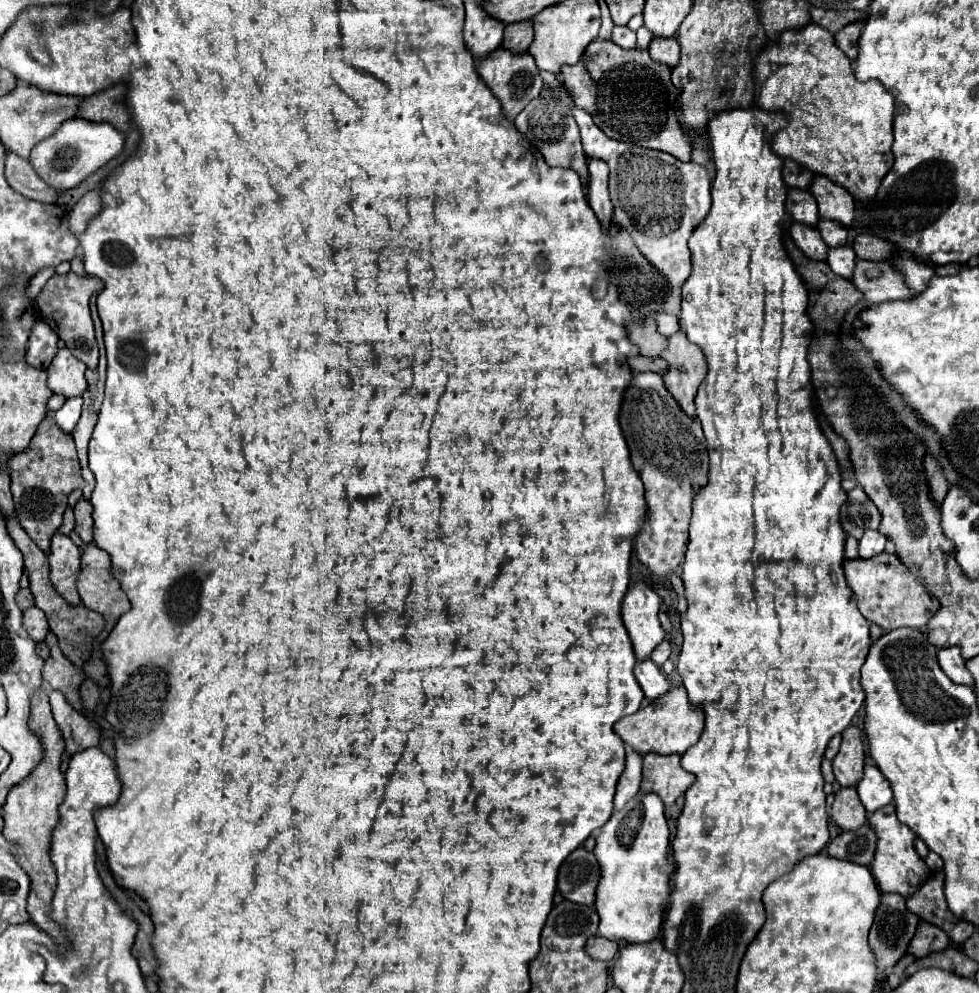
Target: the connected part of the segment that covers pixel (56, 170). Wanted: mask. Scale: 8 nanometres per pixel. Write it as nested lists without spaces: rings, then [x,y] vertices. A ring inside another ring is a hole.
[[[70,119],[64,121],[54,135],[40,141],[32,149],[28,161],[32,163],[32,169],[40,175],[40,179],[48,183],[52,189],[68,191],[76,187],[80,181],[84,181],[90,173],[106,165],[110,159],[120,155],[122,147],[124,147],[124,137],[112,125],[108,123],[96,125],[84,119]]]

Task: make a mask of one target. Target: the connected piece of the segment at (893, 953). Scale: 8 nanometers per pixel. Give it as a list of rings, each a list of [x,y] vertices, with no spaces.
[[[882,893],[880,905],[870,929],[870,947],[876,955],[878,971],[890,971],[906,953],[910,939],[918,927],[918,917],[906,909],[904,897],[896,893]]]

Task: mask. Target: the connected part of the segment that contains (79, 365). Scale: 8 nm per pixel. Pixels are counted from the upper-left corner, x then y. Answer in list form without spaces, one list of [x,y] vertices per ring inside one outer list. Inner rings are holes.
[[[66,347],[56,353],[48,367],[48,387],[64,397],[78,397],[88,387],[84,379],[86,365]]]

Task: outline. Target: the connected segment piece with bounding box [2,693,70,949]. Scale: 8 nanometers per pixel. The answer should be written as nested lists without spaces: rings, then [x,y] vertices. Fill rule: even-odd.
[[[38,693],[32,699],[32,727],[36,727],[36,731],[42,737],[42,745],[44,745],[44,759],[40,761],[40,765],[28,775],[28,779],[24,779],[22,783],[18,783],[18,787],[12,787],[12,791],[6,797],[6,803],[2,807],[2,817],[4,817],[4,837],[12,839],[14,843],[20,845],[20,849],[16,851],[20,865],[24,867],[24,871],[30,875],[32,879],[32,889],[28,895],[28,913],[30,919],[42,929],[46,931],[50,937],[54,937],[62,947],[70,949],[70,941],[64,935],[64,929],[52,921],[50,917],[50,905],[52,905],[52,897],[54,897],[54,889],[56,889],[56,871],[52,867],[52,859],[50,859],[50,843],[52,843],[52,833],[58,825],[58,805],[62,803],[64,795],[66,795],[66,783],[64,783],[64,775],[60,773],[60,761],[62,761],[62,751],[64,751],[64,741],[60,735],[60,729],[56,727],[52,713],[50,713],[50,703],[48,703],[48,695],[46,693]]]

